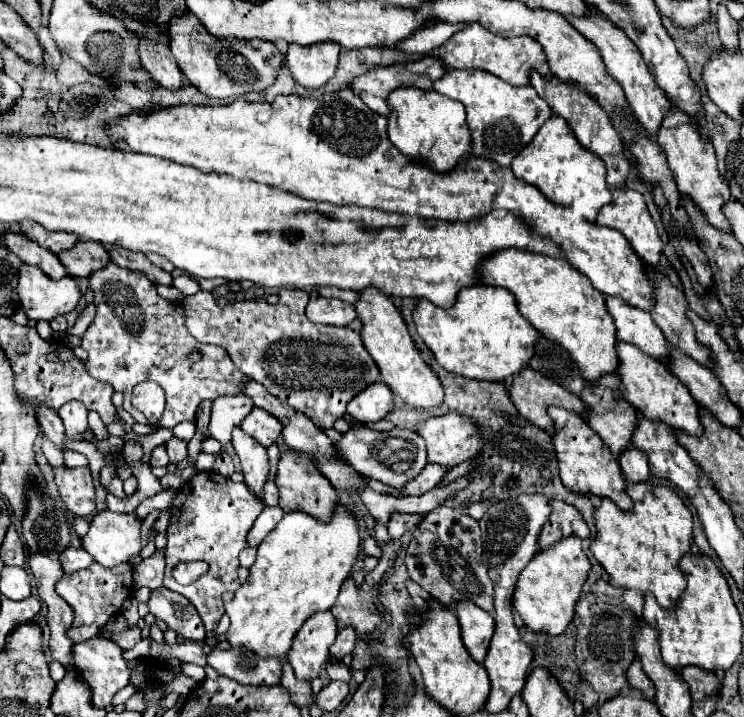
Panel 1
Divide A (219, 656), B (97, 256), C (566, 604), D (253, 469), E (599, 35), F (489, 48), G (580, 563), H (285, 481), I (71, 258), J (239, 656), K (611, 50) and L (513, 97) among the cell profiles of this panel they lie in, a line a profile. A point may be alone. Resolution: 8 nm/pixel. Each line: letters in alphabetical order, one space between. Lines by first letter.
A J
B I
C G
D
E K
F
H
L

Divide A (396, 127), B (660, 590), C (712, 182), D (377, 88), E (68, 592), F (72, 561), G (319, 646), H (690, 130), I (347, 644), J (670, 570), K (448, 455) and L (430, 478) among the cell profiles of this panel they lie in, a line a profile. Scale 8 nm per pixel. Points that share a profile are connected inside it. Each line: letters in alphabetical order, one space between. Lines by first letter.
A
B J
C H
D
E
F
G
I
K
L

